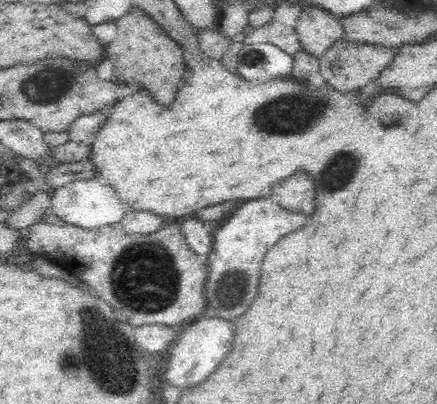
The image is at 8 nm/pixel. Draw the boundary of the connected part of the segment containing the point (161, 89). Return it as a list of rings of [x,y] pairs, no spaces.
[[[132,6],[116,22],[117,36],[104,48],[112,61],[113,78],[122,84],[140,83],[140,89],[148,89],[160,105],[169,105],[174,100],[178,85],[185,80],[187,63],[183,55],[184,47],[166,35],[164,27],[160,27],[140,7]]]

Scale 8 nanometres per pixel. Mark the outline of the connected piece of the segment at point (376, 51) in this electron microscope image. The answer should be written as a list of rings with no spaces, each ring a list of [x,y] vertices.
[[[340,38],[319,58],[319,72],[330,87],[340,92],[362,89],[392,64],[396,52],[397,49]]]

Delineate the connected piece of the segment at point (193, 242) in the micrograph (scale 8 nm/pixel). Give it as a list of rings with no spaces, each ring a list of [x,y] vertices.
[[[191,215],[180,218],[179,224],[181,224],[181,236],[188,243],[190,250],[206,264],[213,248],[213,236],[216,230],[212,221],[196,219]]]

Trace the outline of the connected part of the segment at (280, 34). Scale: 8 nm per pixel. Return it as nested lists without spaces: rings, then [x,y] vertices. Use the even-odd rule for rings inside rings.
[[[270,21],[258,28],[253,28],[252,32],[247,37],[241,37],[241,40],[248,44],[270,43],[284,49],[284,52],[292,56],[302,49],[296,29],[278,21]]]

